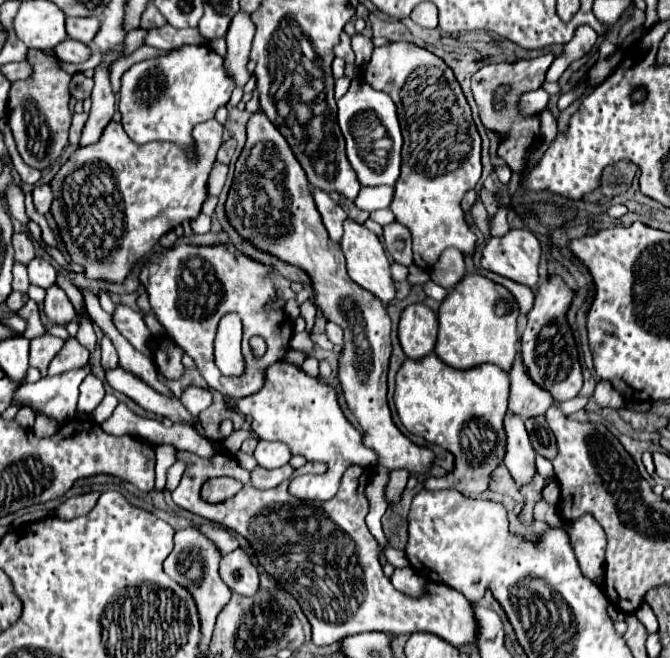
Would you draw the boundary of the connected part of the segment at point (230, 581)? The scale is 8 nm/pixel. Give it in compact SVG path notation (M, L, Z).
M243 549L223 555L219 565L219 575L233 593L251 597L259 589L257 567L253 565L253 557Z

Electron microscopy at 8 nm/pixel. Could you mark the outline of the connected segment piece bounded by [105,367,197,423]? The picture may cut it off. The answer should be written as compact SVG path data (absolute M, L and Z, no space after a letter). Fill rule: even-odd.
M117 367L117 369L105 370L105 375L107 375L107 383L115 391L127 395L129 399L133 399L143 409L153 411L153 413L163 415L163 417L169 417L171 421L191 421L191 423L197 423L197 419L191 417L185 411L185 407L181 407L179 399L175 399L175 397L169 399L169 397L159 395L157 391L153 391L145 381L141 381L133 373Z

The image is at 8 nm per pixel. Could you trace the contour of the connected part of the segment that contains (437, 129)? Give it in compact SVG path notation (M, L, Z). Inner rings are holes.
M397 41L375 47L371 61L363 67L363 79L373 89L387 91L397 105L403 151L401 175L395 183L390 209L413 235L415 265L421 269L433 267L449 247L475 257L477 237L469 231L461 199L477 185L481 175L481 137L453 71L431 51Z

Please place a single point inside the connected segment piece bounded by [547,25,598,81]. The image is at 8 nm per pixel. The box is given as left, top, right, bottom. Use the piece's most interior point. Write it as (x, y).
(585, 38)

